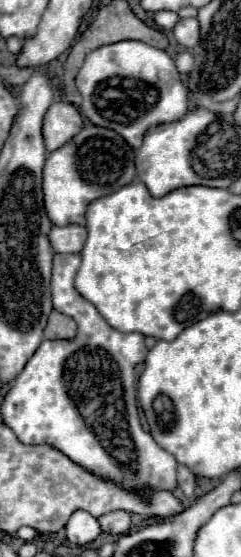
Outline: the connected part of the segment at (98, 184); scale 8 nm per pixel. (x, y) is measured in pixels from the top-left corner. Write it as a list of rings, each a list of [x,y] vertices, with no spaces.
[[[85,126],[65,146],[51,152],[43,166],[43,202],[47,216],[55,226],[85,224],[85,208],[89,202],[103,198],[127,186],[135,178],[135,150],[113,130],[101,126]]]

